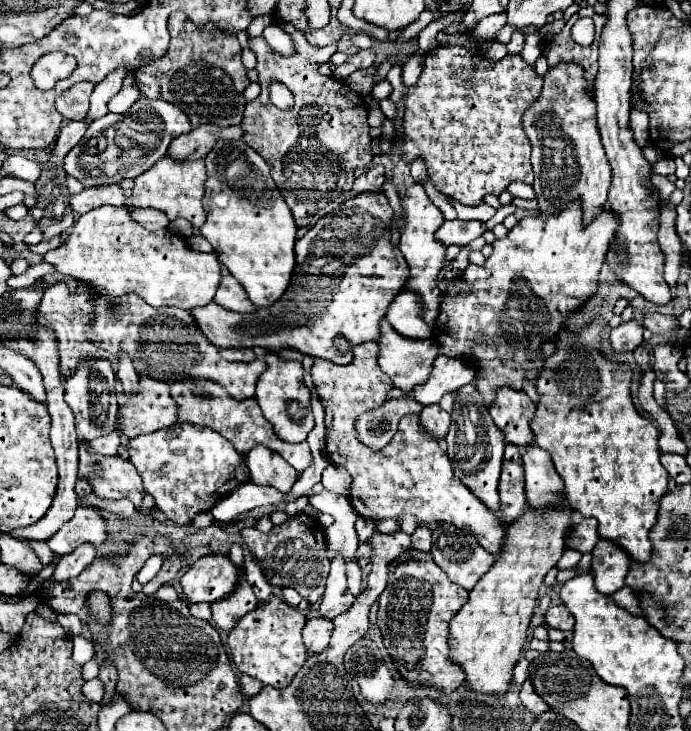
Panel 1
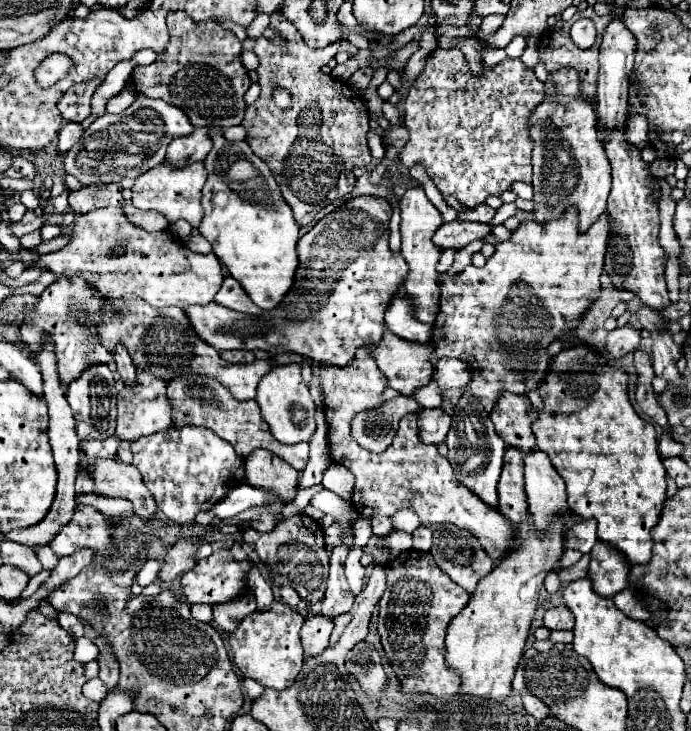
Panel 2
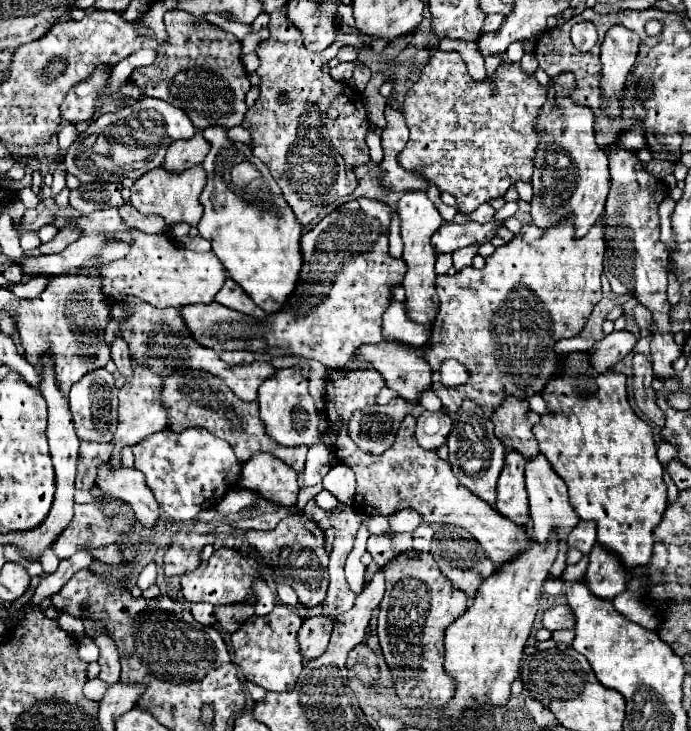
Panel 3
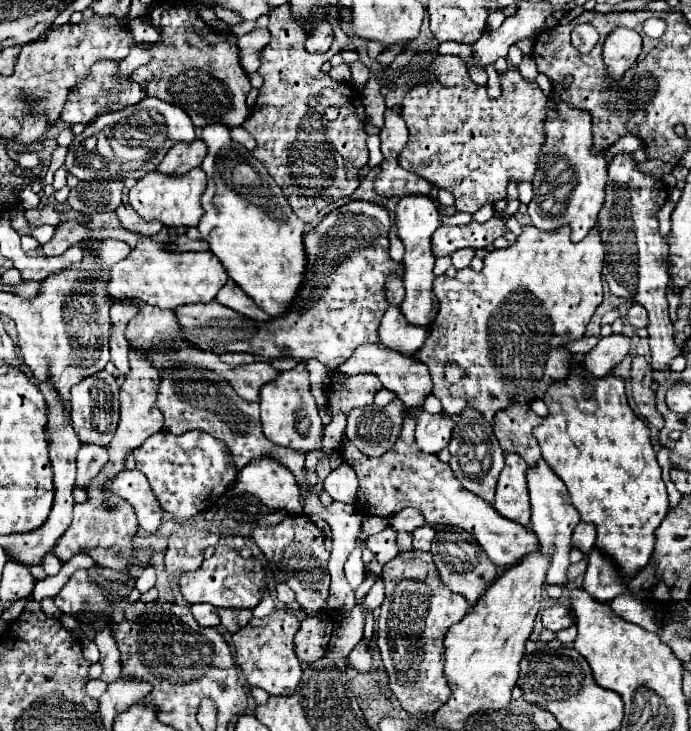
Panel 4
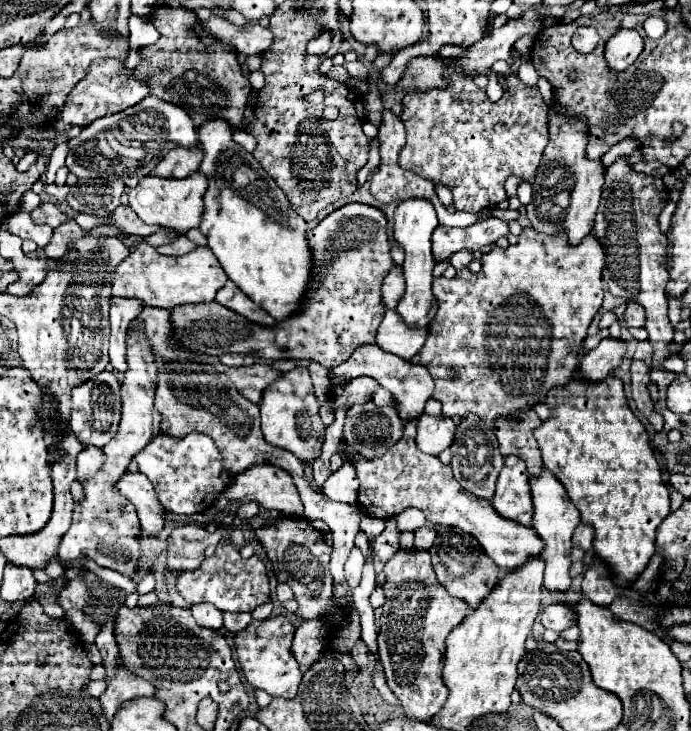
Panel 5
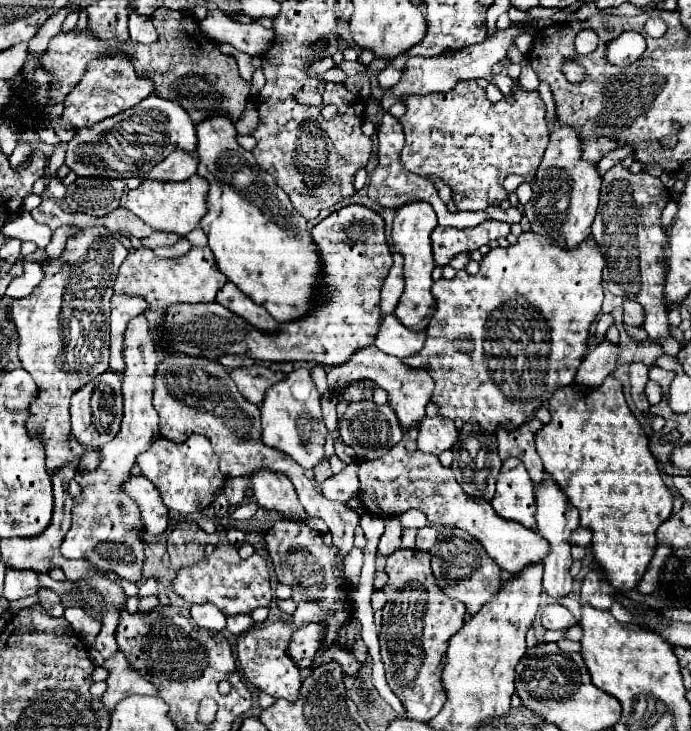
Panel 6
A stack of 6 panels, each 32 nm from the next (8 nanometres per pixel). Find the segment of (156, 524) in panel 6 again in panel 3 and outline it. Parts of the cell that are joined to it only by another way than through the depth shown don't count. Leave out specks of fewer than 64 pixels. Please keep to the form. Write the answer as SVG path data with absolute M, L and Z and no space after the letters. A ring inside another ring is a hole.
M102 464L98 472L98 488L102 494L110 494L124 502L130 502L138 522L144 528L156 528L160 520L160 506L148 490L148 484L140 470L126 466L110 468L108 464Z

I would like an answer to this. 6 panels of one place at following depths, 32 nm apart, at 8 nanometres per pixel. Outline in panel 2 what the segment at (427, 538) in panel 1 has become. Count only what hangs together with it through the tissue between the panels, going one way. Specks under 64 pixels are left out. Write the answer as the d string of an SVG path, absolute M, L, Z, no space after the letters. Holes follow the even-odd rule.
M418 526L412 532L412 538L414 538L414 550L428 552L430 544L432 544L432 528L430 526Z

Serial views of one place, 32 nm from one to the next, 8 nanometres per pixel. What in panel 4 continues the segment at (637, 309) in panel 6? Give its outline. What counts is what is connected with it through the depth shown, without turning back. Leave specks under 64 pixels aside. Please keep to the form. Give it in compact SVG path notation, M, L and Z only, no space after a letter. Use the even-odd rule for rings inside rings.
M632 304L628 308L628 316L626 316L628 324L630 326L636 326L636 328L646 328L648 324L648 312L640 306L640 304Z

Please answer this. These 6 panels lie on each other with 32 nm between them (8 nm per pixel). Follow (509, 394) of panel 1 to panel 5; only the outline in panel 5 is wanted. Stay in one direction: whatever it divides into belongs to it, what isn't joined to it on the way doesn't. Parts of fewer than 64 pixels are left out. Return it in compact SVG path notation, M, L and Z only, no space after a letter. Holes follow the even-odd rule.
M524 410L520 414L520 420L500 418L496 420L496 428L494 428L502 458L506 456L522 458L526 462L530 476L540 476L540 470L542 470L540 450L532 434L540 424L542 420L536 416L534 410Z

